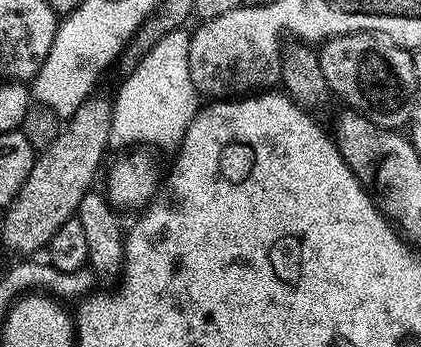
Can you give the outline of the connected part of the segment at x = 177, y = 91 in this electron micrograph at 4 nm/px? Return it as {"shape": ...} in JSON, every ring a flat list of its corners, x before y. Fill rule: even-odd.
{"shape":[[184,28,163,36,150,51,139,61,139,65,124,79,118,95,114,96,111,113,110,146,125,147,156,147,155,145,178,144,190,121,189,103,197,99,193,87,192,76,189,75,189,43,190,32]]}

